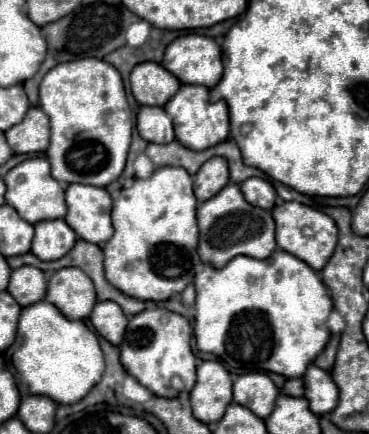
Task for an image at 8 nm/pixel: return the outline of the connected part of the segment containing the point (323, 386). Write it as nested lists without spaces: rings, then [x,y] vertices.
[[[310,364],[304,374],[304,388],[306,388],[304,398],[310,402],[310,410],[316,416],[328,414],[336,408],[338,390],[336,390],[336,384],[332,382],[330,372]]]

